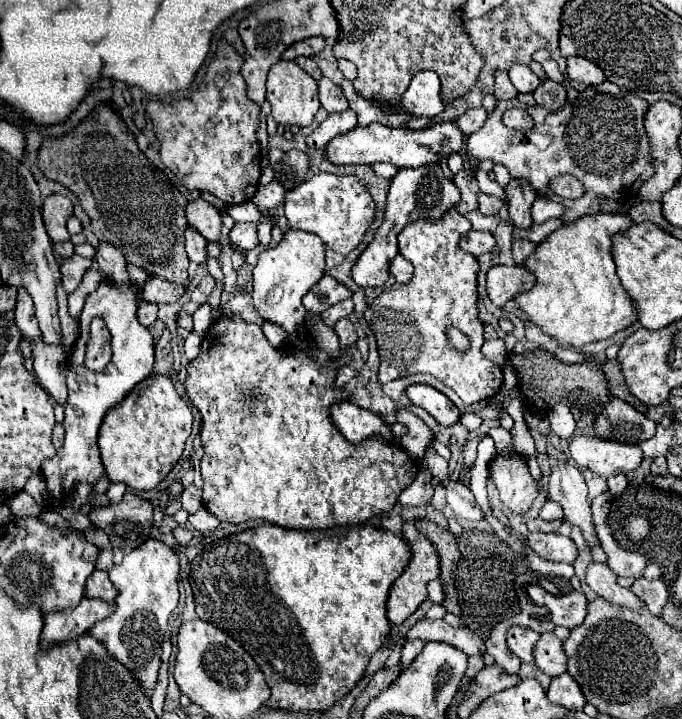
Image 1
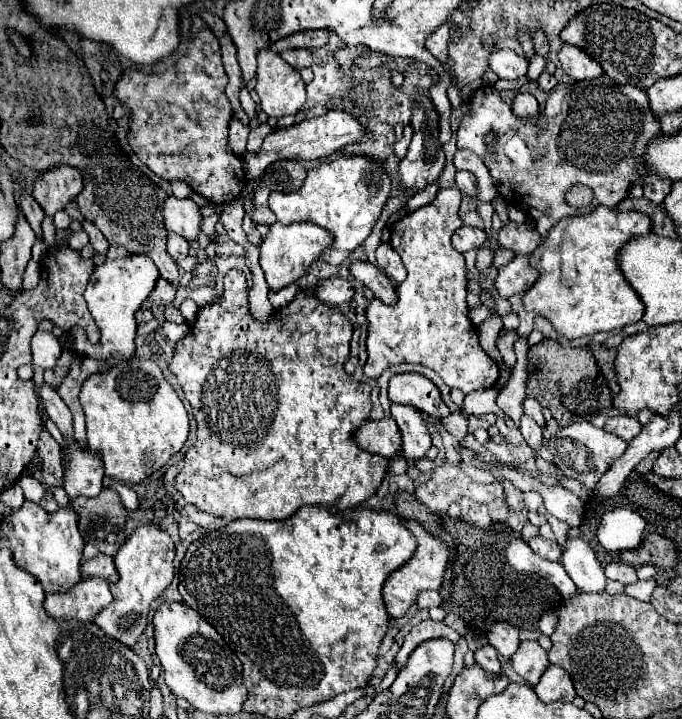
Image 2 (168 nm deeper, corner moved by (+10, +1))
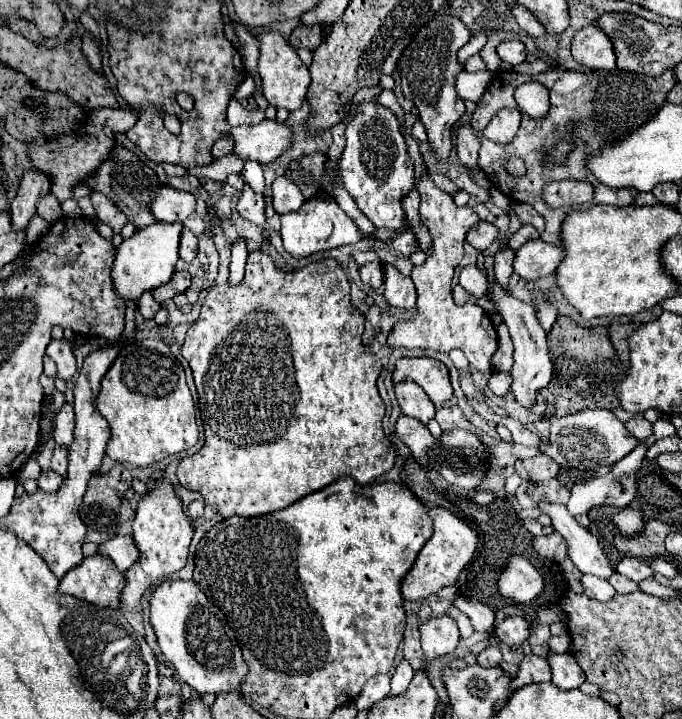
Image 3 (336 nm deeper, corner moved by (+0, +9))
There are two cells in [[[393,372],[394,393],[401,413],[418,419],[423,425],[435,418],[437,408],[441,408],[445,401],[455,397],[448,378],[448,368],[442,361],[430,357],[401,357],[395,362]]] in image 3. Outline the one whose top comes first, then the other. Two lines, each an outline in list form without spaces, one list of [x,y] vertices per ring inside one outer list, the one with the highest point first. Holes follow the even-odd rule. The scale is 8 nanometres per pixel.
[[[401,357],[395,362],[394,382],[414,381],[426,392],[435,408],[454,396],[449,371],[442,361],[430,357]]]
[[[400,381],[394,382],[393,387],[402,414],[418,419],[423,425],[435,418],[437,408],[420,385],[414,381]]]

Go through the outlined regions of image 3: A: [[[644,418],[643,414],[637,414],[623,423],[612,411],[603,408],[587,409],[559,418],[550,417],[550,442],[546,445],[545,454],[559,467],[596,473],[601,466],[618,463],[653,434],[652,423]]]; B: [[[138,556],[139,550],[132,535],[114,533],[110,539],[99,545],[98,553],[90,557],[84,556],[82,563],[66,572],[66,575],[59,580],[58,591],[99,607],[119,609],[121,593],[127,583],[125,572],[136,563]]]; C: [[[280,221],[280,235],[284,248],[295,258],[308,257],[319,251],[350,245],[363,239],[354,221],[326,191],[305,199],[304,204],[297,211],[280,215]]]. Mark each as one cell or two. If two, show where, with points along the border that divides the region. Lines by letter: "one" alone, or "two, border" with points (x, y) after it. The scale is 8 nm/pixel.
A: two, border (625, 423), (625, 428), (639, 442)
B: two, border (98, 554), (105, 554), (124, 573)
C: one

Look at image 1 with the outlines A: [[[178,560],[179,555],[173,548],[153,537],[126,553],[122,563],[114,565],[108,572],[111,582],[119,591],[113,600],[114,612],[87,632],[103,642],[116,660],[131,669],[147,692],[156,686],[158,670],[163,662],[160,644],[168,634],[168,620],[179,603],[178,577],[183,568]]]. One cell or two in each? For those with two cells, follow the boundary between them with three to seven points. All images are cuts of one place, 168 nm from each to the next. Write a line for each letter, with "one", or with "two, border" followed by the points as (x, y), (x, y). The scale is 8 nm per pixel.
A: one

